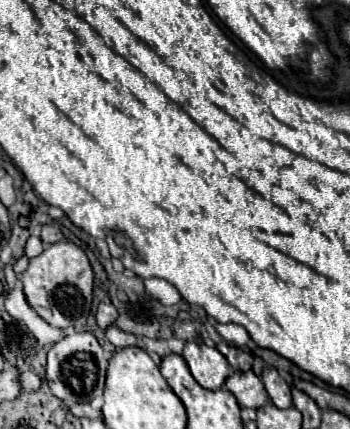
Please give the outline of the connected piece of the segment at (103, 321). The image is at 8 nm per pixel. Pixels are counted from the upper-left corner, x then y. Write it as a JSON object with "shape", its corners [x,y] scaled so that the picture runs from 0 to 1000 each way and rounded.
{"shape":[[[286,704],[280,709],[274,751],[280,751],[286,765],[309,765],[331,741],[337,741],[337,727],[331,727],[331,718],[314,704]]]}

